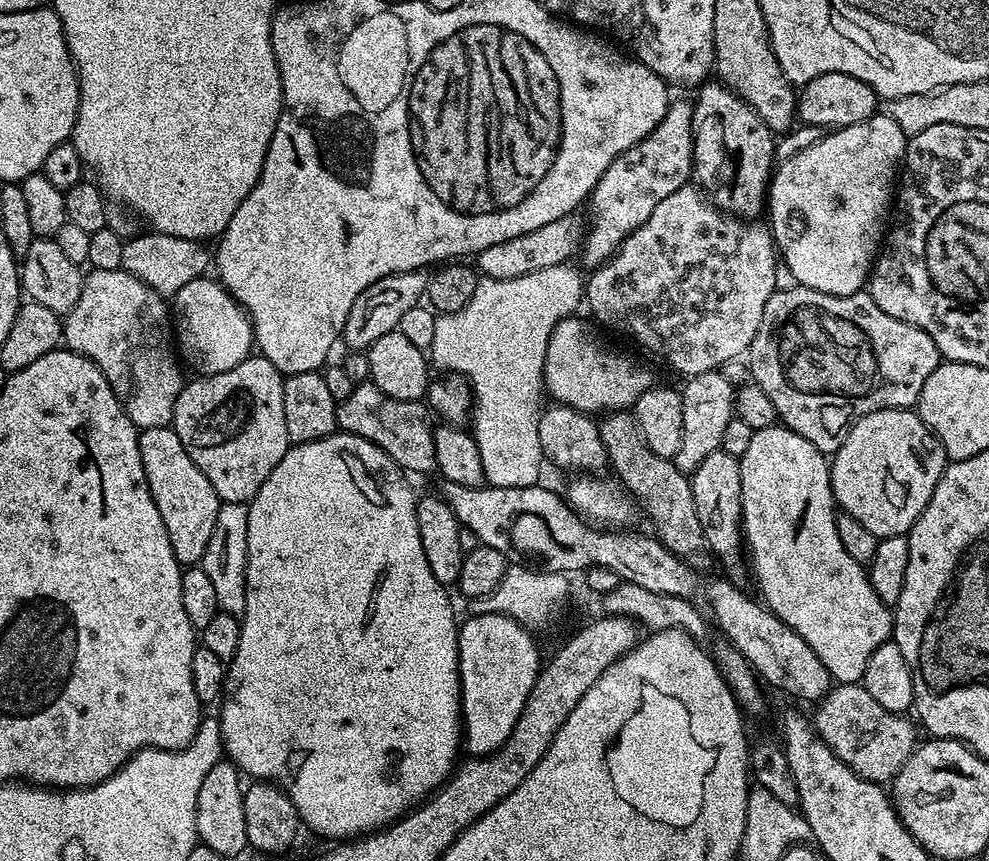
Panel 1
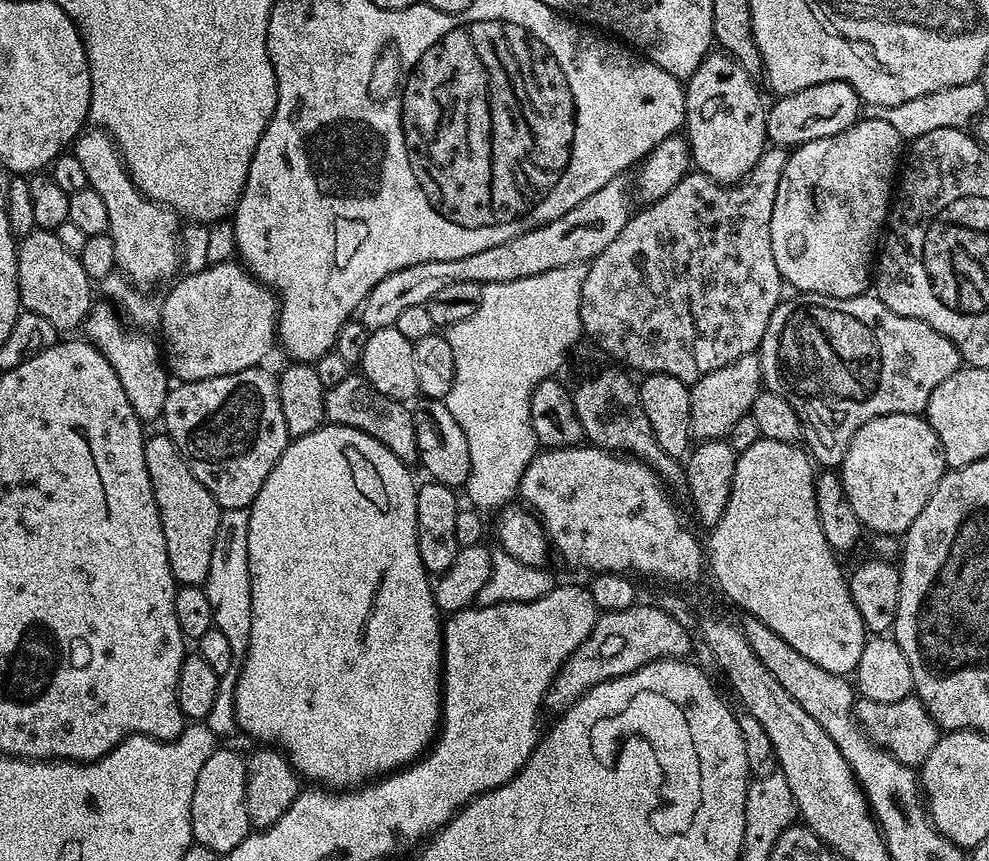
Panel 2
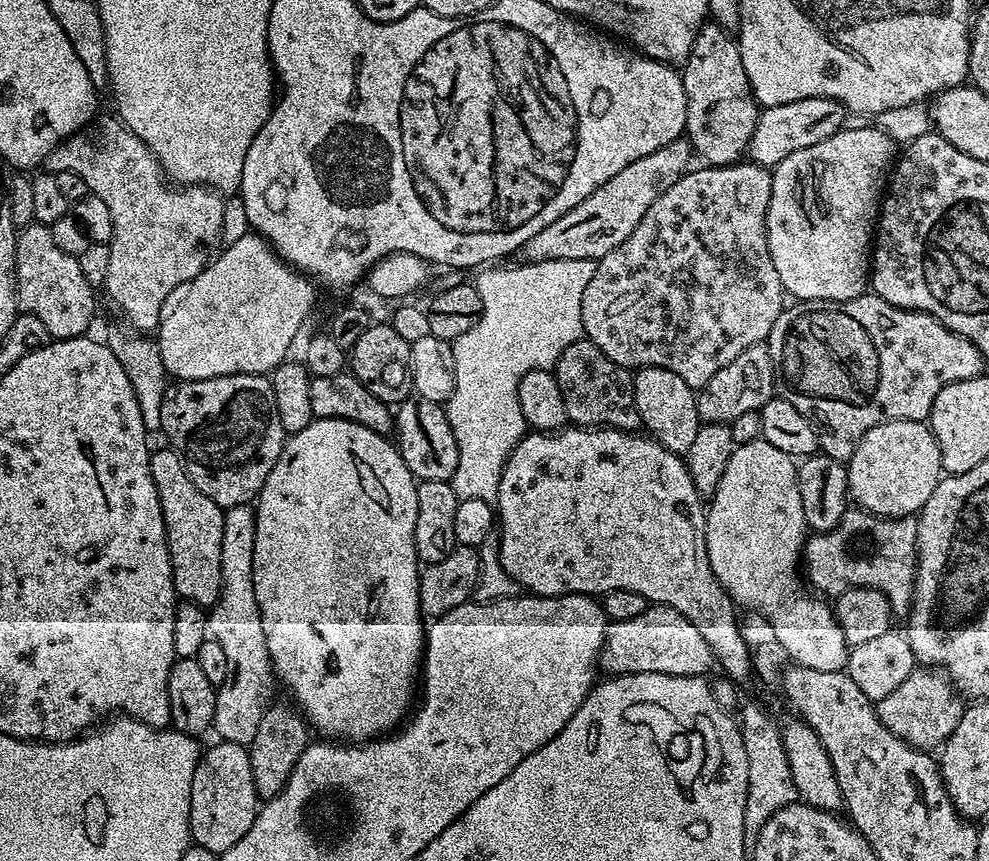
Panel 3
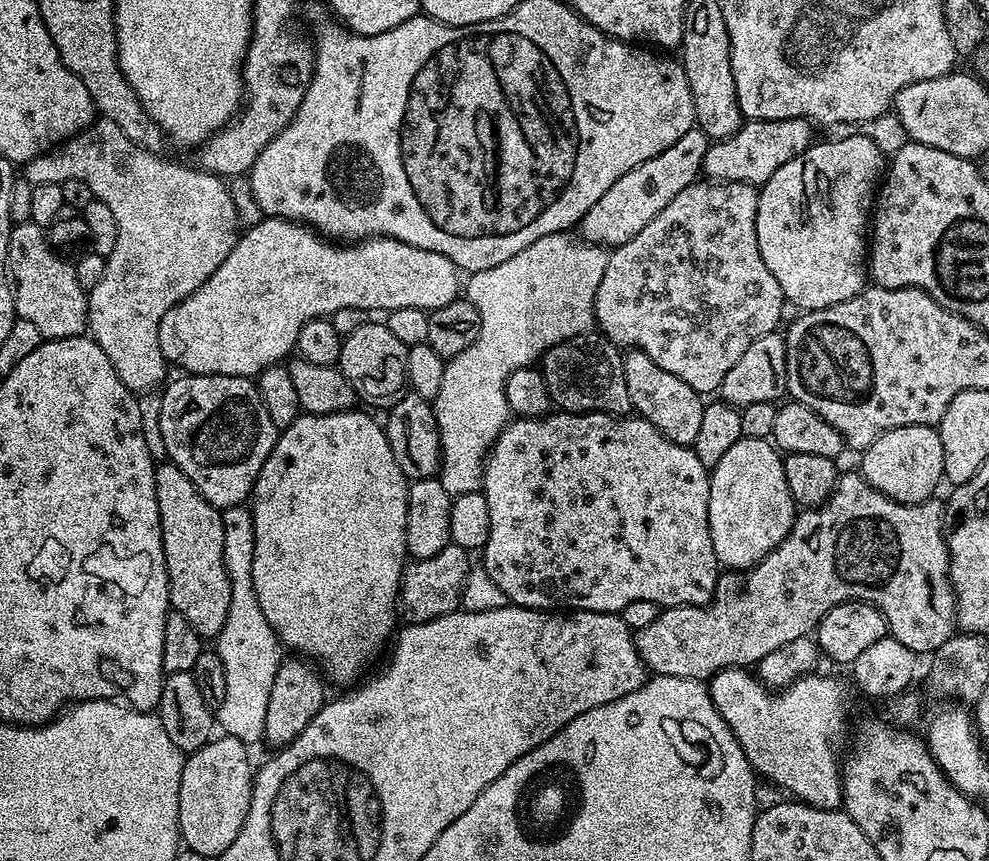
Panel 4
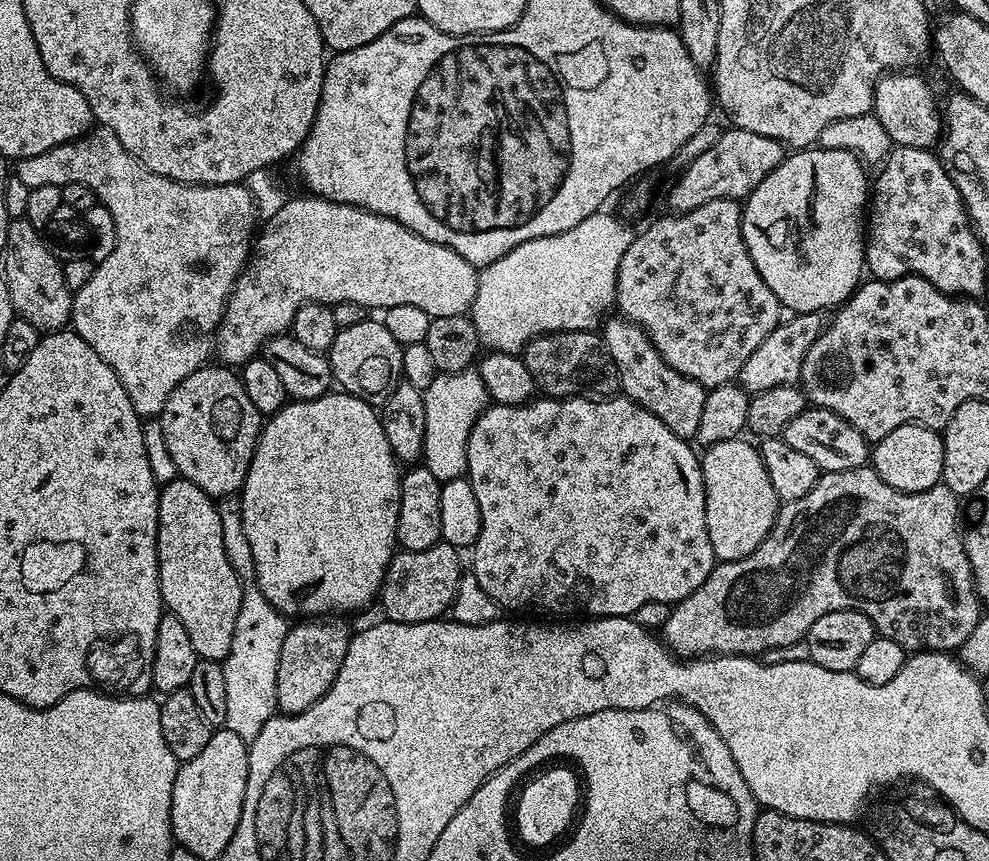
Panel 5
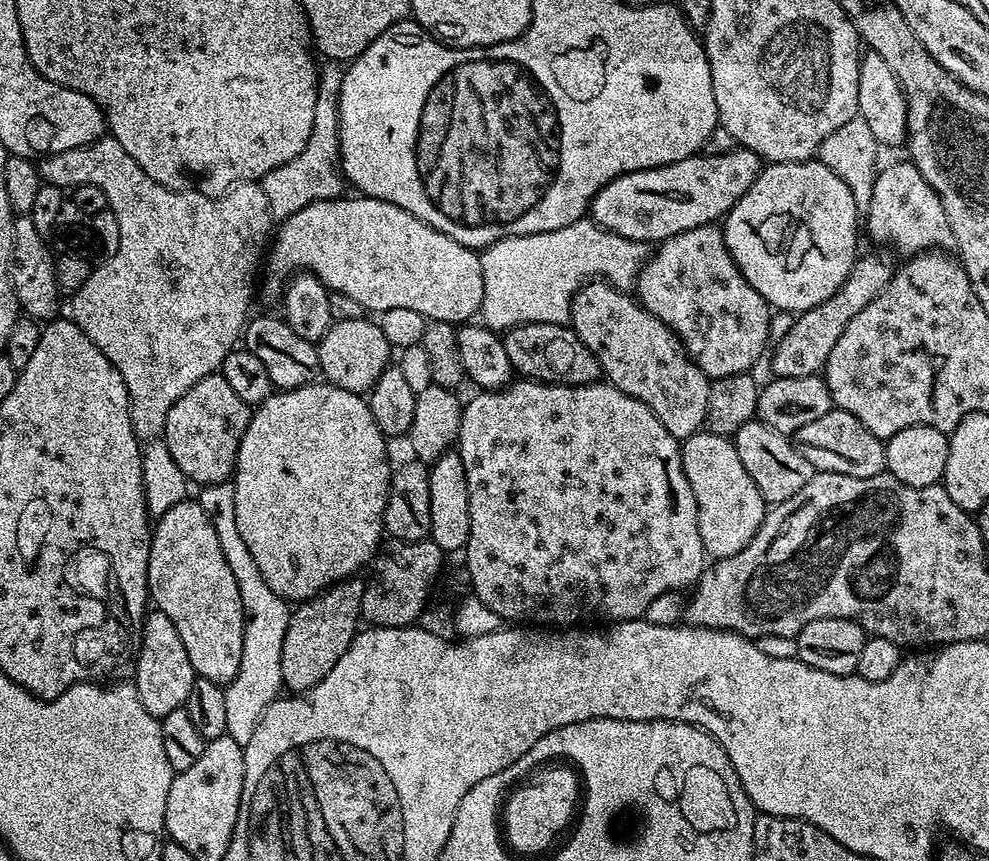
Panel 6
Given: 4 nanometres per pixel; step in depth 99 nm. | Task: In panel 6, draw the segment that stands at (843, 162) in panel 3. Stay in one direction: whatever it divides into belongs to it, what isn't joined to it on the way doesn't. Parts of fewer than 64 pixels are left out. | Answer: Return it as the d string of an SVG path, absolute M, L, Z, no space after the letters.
M821 160L761 167L758 178L722 220L724 241L746 282L773 309L799 314L826 302L856 265L856 215L850 186Z

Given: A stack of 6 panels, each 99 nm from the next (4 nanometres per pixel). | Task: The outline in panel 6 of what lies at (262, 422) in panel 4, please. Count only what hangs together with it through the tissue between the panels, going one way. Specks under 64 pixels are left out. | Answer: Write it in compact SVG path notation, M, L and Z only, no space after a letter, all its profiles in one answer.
M213 374L190 386L190 390L170 406L162 439L182 474L186 474L193 485L222 484L236 471L236 455L246 434L249 415L250 406L234 394L224 375Z

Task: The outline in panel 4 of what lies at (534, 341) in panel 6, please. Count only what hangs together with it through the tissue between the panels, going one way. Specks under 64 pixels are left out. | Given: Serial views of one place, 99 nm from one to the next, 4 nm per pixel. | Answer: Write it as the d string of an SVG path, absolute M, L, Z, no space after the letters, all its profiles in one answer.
M596 330L554 346L542 357L544 381L553 405L562 412L606 412L625 417L633 411L621 349Z

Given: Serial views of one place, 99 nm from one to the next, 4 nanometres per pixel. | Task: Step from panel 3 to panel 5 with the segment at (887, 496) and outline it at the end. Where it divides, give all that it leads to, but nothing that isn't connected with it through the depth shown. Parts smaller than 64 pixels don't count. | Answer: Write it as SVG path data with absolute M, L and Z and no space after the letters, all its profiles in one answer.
M903 424L898 430L890 430L886 438L875 441L870 452L870 464L875 468L876 473L894 490L903 492L921 492L930 490L933 486L941 483L944 474L944 437L935 428L928 428L924 424Z

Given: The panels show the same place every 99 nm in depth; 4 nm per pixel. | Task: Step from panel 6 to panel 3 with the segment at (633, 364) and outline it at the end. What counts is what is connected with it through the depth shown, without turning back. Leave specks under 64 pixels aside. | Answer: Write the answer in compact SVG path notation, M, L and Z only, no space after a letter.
M645 366L634 376L634 402L638 406L641 425L653 440L677 454L686 454L690 450L690 445L694 443L694 437L702 426L697 395L697 389L686 386L686 382L682 382L674 370Z

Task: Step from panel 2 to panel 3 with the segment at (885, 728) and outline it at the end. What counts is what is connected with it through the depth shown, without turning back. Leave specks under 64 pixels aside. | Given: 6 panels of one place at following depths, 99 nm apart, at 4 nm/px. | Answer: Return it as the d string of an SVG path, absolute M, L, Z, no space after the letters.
M927 666L916 667L910 678L906 678L906 682L898 686L898 690L875 701L875 705L882 726L886 726L890 734L902 738L902 742L906 742L911 748L921 750L939 749L944 741L949 740L966 707L965 701L947 675Z

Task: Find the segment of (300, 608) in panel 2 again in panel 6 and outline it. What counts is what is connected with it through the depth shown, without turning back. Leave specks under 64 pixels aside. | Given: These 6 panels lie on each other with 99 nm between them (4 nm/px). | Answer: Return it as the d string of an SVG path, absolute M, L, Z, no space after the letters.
M327 382L276 390L260 404L255 405L254 411L249 415L246 434L236 455L236 471L231 481L234 486L234 519L238 521L238 534L242 534L246 550L250 550L258 570L262 570L262 578L266 578L266 586L270 586L274 594L289 602L303 602L311 596L317 596L325 588L340 583L341 580L355 577L359 573L356 572L359 568L367 569L373 563L373 557L386 536L384 511L394 471L393 465L388 465L388 444L389 441L382 434L382 430L378 430L378 422L374 422L374 414L370 414L367 399L363 395L342 390Z

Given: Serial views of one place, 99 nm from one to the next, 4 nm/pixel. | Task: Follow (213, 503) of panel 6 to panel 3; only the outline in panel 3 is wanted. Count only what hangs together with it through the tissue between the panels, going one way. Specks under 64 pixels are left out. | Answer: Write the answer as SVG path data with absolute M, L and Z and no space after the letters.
M243 504L227 509L222 522L222 586L220 597L211 605L208 631L211 639L222 646L232 675L216 694L216 709L212 728L226 744L250 746L254 734L258 734L258 722L262 722L272 696L274 673L272 659L268 657L266 634L262 634L262 614L258 610L258 598L254 598L254 530L256 509Z

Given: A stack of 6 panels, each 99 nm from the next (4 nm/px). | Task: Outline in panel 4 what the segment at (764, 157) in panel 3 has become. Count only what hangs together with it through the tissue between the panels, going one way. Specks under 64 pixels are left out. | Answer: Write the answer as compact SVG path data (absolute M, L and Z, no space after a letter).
M802 118L744 120L733 136L709 143L702 169L703 175L712 182L729 180L762 186L772 177L774 170L782 170L782 166L786 166L790 158L798 158L798 154L802 154L811 146L814 142L812 131L812 121Z

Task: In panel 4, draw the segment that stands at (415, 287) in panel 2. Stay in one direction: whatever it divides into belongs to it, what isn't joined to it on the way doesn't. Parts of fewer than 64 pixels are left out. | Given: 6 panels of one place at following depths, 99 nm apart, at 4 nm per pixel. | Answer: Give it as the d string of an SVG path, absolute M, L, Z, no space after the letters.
M693 126L682 134L682 138L678 138L678 142L674 142L674 146L666 146L662 154L622 174L622 178L618 178L618 182L614 182L614 186L610 186L610 190L606 190L606 194L602 194L602 198L598 198L598 202L586 210L578 225L579 235L587 243L599 244L609 250L630 242L630 238L634 238L634 234L638 234L638 230L642 230L642 226L654 218L654 214L659 214L666 207L670 198L686 190L686 186L697 183L709 143L708 135Z

